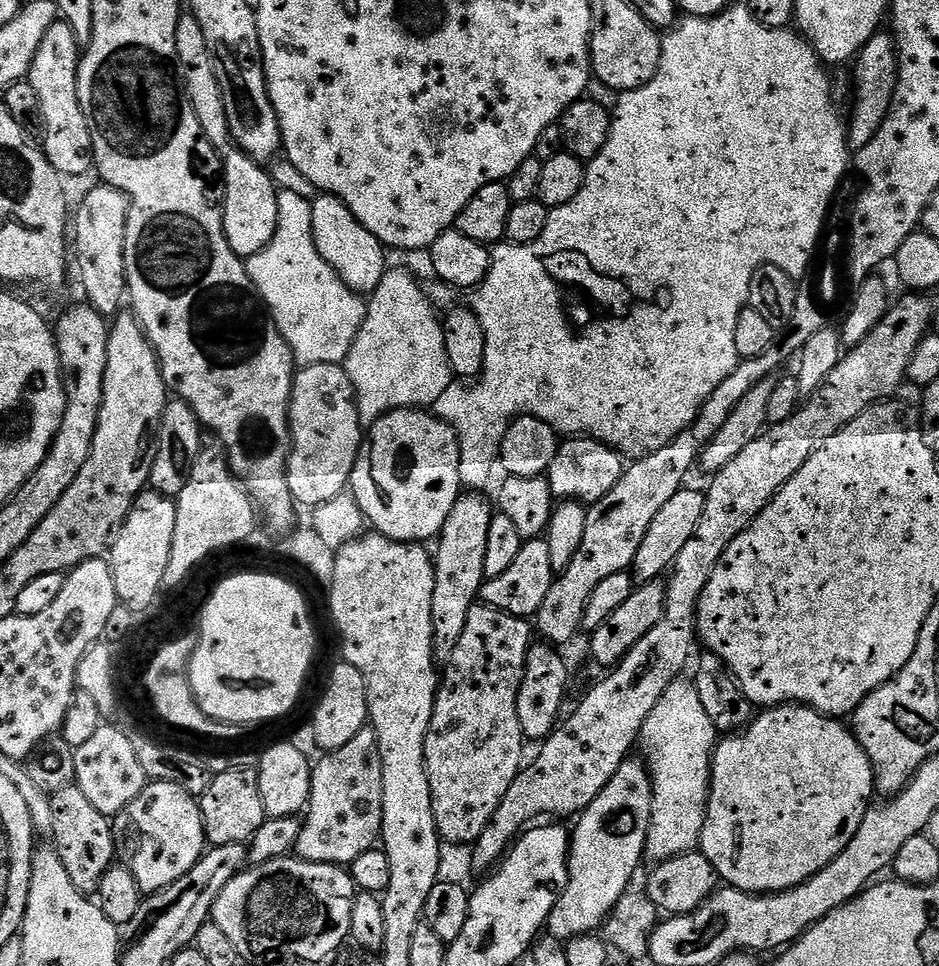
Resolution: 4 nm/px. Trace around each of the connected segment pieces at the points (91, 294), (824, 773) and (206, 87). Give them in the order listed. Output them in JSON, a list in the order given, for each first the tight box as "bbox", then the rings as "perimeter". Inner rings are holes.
[{"bbox":[74,183,128,318],"perimeter":[[[101,183],[99,187],[90,189],[84,201],[74,208],[74,268],[80,271],[83,299],[105,318],[112,318],[125,307],[128,291],[124,273],[128,199],[109,184]]]},{"bbox":[698,704,876,894],"perimeter":[[[782,704],[761,711],[744,731],[725,735],[717,743],[712,754],[712,781],[708,795],[708,809],[706,810],[706,822],[702,826],[702,838],[698,850],[711,862],[717,877],[727,887],[761,894],[790,890],[794,886],[806,882],[806,878],[814,878],[814,874],[818,874],[826,866],[830,866],[830,862],[834,862],[834,858],[838,858],[838,854],[842,854],[842,850],[846,850],[850,838],[854,838],[854,834],[858,834],[858,826],[862,826],[862,818],[866,818],[868,809],[874,803],[875,792],[876,783],[870,766],[870,758],[866,754],[866,750],[862,750],[862,746],[856,740],[855,732],[847,723],[841,722],[834,716],[824,716],[821,712],[815,712],[813,708],[805,708],[802,704]]]},{"bbox":[176,14,277,260],"perimeter":[[[191,14],[180,17],[180,25],[176,31],[176,60],[184,90],[194,106],[194,114],[198,114],[200,131],[205,141],[213,149],[222,150],[225,184],[224,201],[222,200],[223,228],[226,230],[227,244],[241,259],[246,260],[269,244],[277,228],[277,187],[259,161],[250,159],[231,143],[226,106],[222,106],[222,90],[218,90],[218,78],[214,74],[206,38],[202,38],[202,26],[198,26]]]}]

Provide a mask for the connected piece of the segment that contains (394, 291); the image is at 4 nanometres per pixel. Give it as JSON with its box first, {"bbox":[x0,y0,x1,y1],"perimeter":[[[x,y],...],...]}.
{"bbox":[342,277,454,426],"perimeter":[[[414,277],[405,278],[404,288],[392,278],[378,282],[378,286],[367,297],[358,338],[354,338],[354,346],[350,346],[350,354],[342,365],[354,386],[360,423],[364,426],[371,426],[378,418],[399,408],[423,409],[435,405],[436,400],[442,398],[442,394],[446,394],[448,387],[454,383],[450,358],[446,358],[446,338],[441,317],[436,317],[431,302],[416,289]]]}

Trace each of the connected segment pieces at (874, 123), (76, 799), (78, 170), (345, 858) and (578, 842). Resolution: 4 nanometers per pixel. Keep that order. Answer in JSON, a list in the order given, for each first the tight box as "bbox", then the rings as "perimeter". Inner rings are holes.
[{"bbox":[846,31,898,150],"perimeter":[[[877,31],[871,36],[854,57],[856,69],[852,72],[852,80],[856,83],[856,97],[852,100],[852,117],[847,117],[846,124],[850,129],[850,144],[853,149],[859,150],[878,134],[882,122],[892,105],[894,90],[898,82],[898,58],[896,57],[896,41],[887,31]]]},{"bbox":[50,787,118,894],"perimeter":[[[78,787],[58,790],[51,793],[51,798],[54,834],[50,840],[58,858],[62,858],[62,866],[66,866],[66,874],[70,874],[70,882],[74,882],[74,886],[85,894],[99,893],[102,878],[106,878],[118,860],[118,836],[112,833],[113,821],[103,816]]]},{"bbox":[27,22,94,177],"perimeter":[[[57,22],[46,30],[42,44],[34,54],[34,62],[28,71],[27,80],[42,102],[42,118],[44,126],[42,151],[44,157],[54,166],[61,177],[84,176],[94,168],[92,155],[92,135],[88,129],[86,114],[82,114],[82,106],[78,102],[78,70],[82,55],[81,45],[76,43],[74,30],[63,22]]]},{"bbox":[294,726,382,866],"perimeter":[[[365,726],[346,746],[319,758],[312,770],[312,793],[294,852],[299,859],[310,862],[350,866],[358,854],[377,847],[382,830],[382,754],[378,750],[378,738],[371,726]]]},{"bbox":[546,758,652,942],"perimeter":[[[629,758],[622,766],[618,766],[618,774],[606,782],[602,794],[590,802],[590,806],[579,813],[575,821],[576,829],[570,832],[568,845],[568,881],[566,890],[562,890],[562,898],[548,915],[546,932],[549,937],[560,942],[573,940],[576,936],[587,936],[595,933],[604,921],[618,906],[618,898],[622,898],[633,887],[632,879],[640,868],[640,860],[645,859],[644,847],[648,837],[648,823],[652,813],[652,777],[648,775],[648,766],[640,758]]]}]

